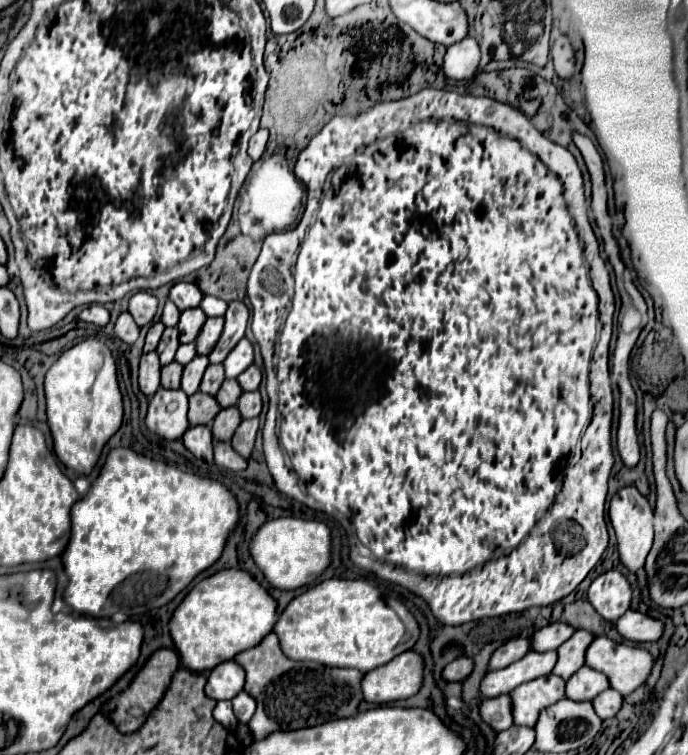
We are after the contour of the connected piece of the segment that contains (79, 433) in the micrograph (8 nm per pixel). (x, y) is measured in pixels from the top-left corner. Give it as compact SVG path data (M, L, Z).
M97 338L77 342L47 370L43 386L55 456L79 474L89 474L99 460L103 444L117 432L123 420L123 400L111 350Z

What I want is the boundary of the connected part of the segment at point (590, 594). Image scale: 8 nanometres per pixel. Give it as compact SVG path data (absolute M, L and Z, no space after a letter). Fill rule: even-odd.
M609 570L591 582L587 590L587 600L601 618L613 622L625 610L629 610L631 602L629 582L619 570Z

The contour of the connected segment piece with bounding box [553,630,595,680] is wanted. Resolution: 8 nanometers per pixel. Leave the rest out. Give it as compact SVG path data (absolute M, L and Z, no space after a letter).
M577 630L573 634L573 638L569 638L569 642L563 642L557 648L557 664L553 668L553 674L561 676L561 678L569 678L573 672L577 672L583 666L583 654L585 648L591 644L595 636L585 632L585 630Z

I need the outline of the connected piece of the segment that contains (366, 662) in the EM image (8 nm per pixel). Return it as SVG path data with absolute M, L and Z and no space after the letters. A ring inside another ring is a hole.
M331 578L295 596L273 626L287 658L313 660L325 666L349 666L369 672L409 650L419 636L411 612L395 598L383 598L365 580Z

